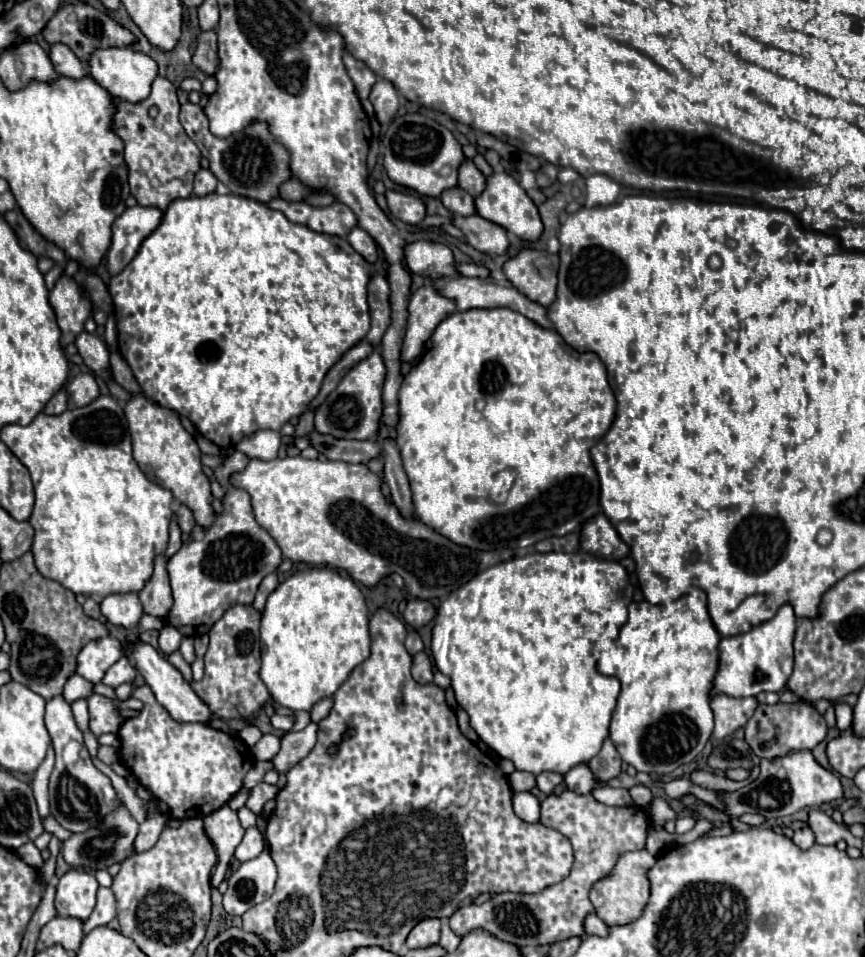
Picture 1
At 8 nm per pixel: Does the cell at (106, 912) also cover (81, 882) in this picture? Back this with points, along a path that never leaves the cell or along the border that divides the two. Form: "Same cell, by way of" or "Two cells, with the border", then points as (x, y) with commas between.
Two cells, with the border (83, 923), (86, 920), (88, 920), (88, 918), (92, 915), (94, 908), (96, 907), (97, 891), (99, 887)

